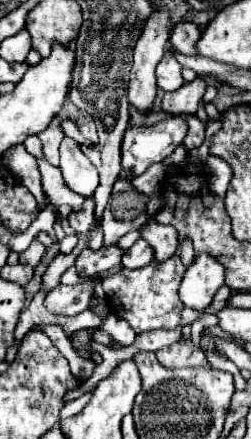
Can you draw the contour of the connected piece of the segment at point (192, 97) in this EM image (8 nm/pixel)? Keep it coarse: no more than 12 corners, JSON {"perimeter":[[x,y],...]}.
{"perimeter":[[195,78],[165,92],[161,110],[171,116],[195,114],[205,82]]}

